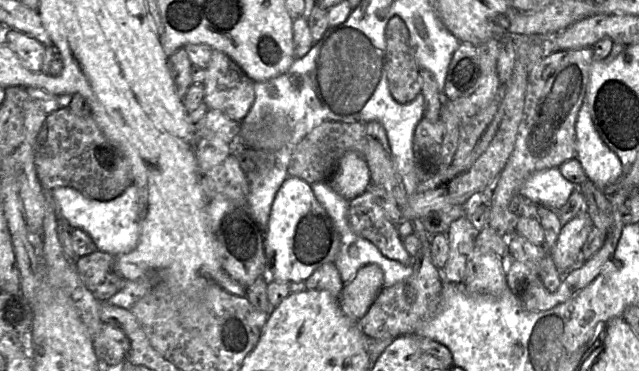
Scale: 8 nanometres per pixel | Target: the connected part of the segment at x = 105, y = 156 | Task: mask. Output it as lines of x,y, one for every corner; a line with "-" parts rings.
61,107
46,119
47,137
37,149
35,171
45,191
70,186
86,196
108,201
133,184
131,166
118,148
97,125
92,115
78,116
69,108

